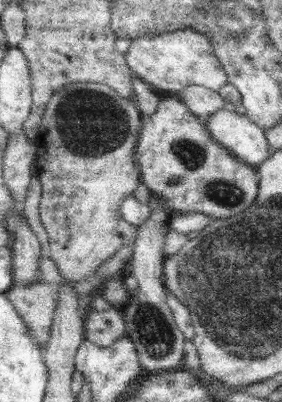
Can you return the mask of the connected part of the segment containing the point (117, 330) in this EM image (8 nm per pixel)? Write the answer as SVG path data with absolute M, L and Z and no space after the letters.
M112 306L108 310L89 311L84 318L83 338L101 347L110 347L120 337L126 336L124 313L120 308Z

